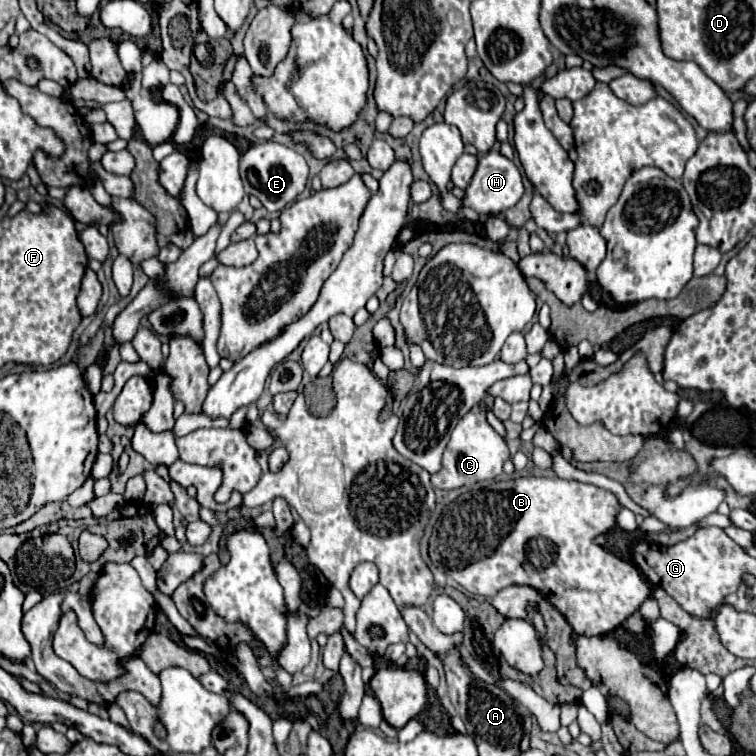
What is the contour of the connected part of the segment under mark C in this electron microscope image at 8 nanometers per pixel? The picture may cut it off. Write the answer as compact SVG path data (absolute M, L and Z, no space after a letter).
M491 395L486 397L476 405L466 417L462 417L452 431L452 437L448 441L448 447L442 457L442 469L432 475L432 485L438 489L458 489L466 490L483 489L490 483L498 479L502 473L502 465L506 459L510 459L506 441L488 425L484 413L482 413L482 404L487 400L494 400Z

